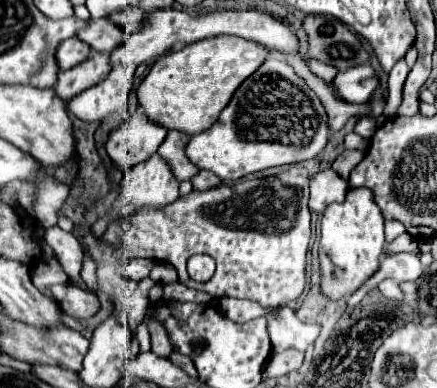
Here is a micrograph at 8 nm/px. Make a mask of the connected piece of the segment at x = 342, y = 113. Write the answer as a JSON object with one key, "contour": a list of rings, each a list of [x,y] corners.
{"contour":[[[286,56],[286,60],[288,60],[288,62],[294,66],[294,70],[306,80],[306,84],[312,86],[314,92],[320,96],[322,104],[326,106],[328,118],[330,118],[330,130],[334,130],[334,132],[340,130],[340,128],[346,124],[346,120],[352,118],[352,116],[362,118],[362,116],[366,116],[366,114],[372,112],[372,106],[370,106],[370,104],[348,104],[348,102],[342,102],[342,100],[334,98],[334,96],[330,94],[330,90],[326,88],[326,84],[324,84],[320,78],[316,78],[316,76],[304,66],[302,58],[298,58],[298,56]]]}

